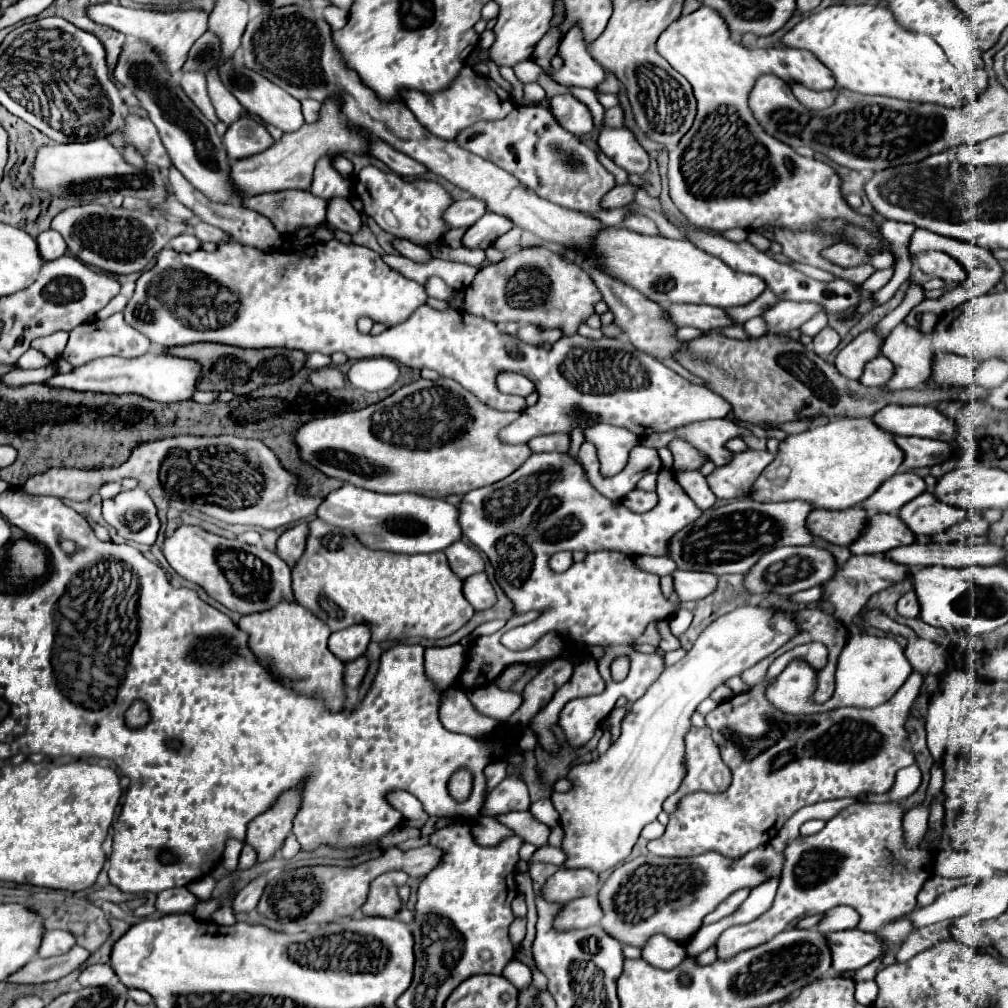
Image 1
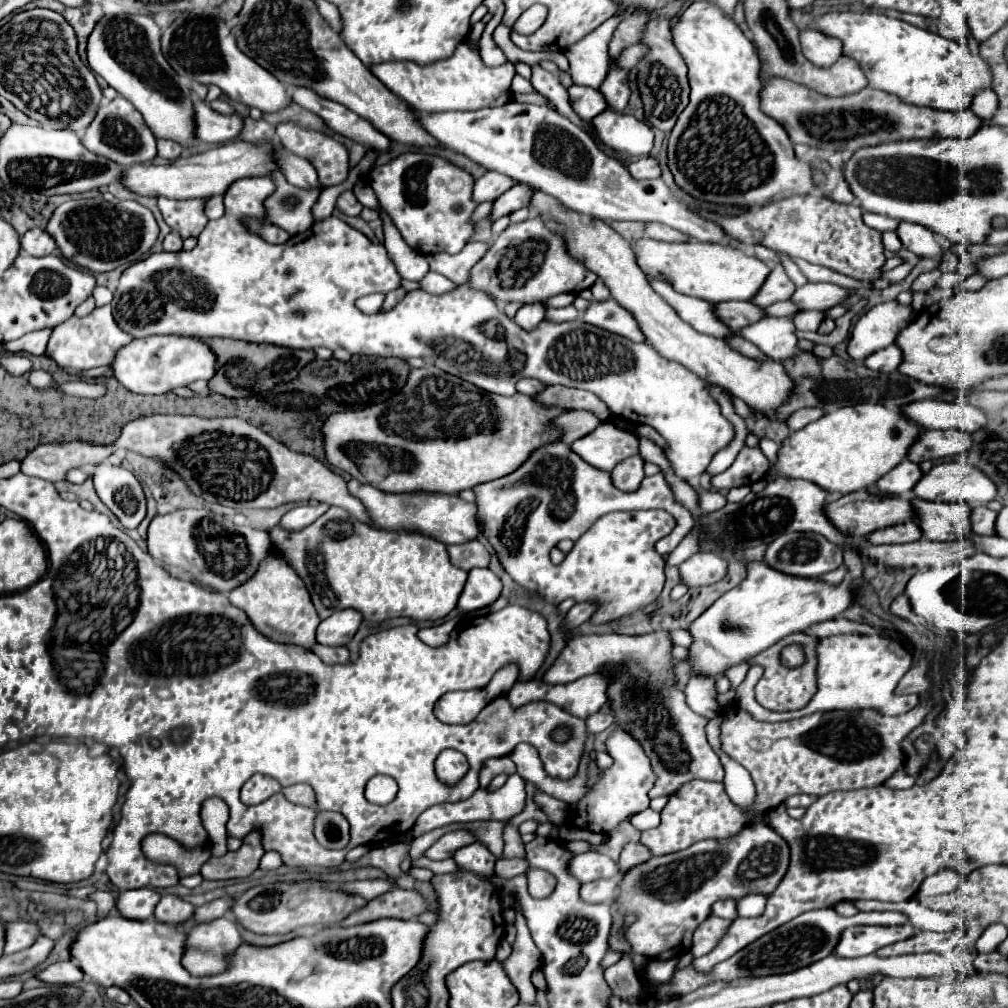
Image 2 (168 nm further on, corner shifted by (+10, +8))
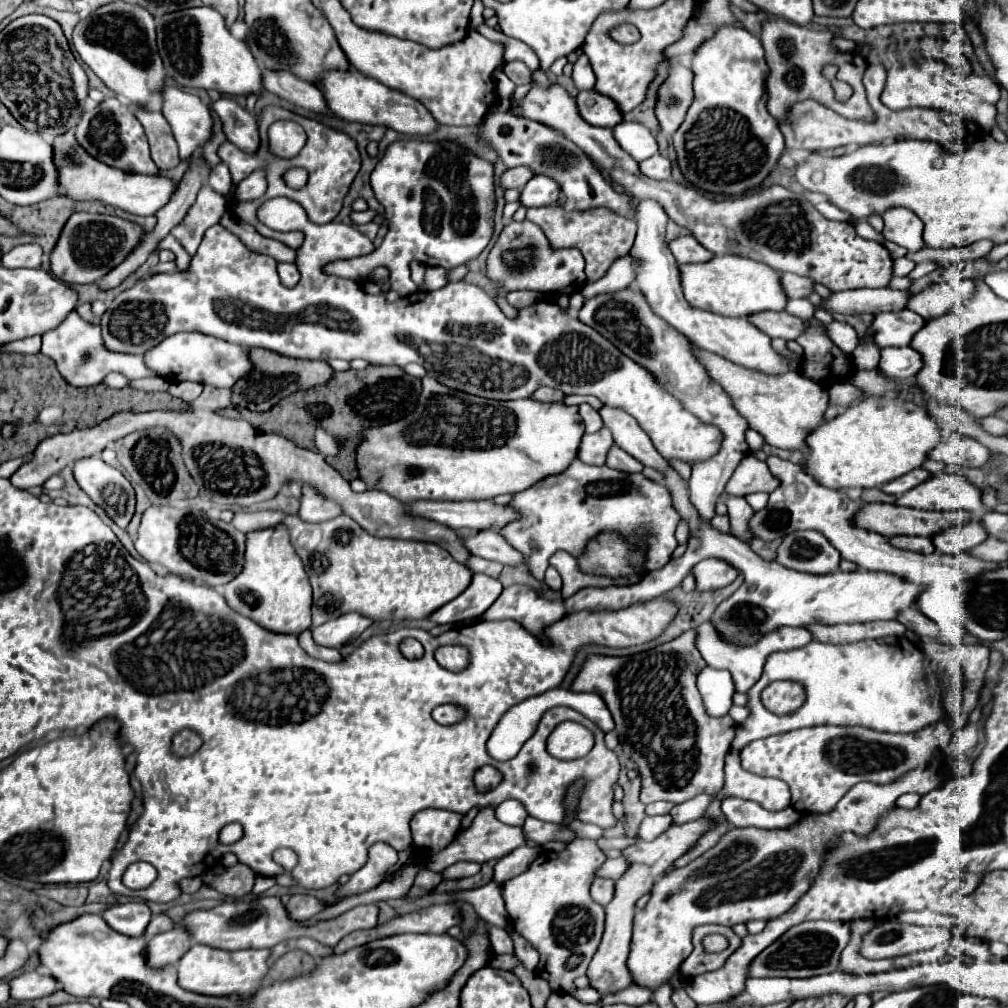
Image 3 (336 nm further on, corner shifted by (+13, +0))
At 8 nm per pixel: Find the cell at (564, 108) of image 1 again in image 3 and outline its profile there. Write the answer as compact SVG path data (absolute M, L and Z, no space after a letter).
M582 90L576 96L578 110L586 122L592 126L604 126L614 128L622 122L622 112L618 112L618 104L610 100L608 96L602 96L596 90Z

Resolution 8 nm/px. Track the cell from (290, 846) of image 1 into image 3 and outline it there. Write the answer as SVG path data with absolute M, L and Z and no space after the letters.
M256 876L256 884L254 884L254 888L252 888L252 896L254 896L254 898L262 896L262 892L266 892L268 888L272 888L274 884L276 884L276 880L274 880L274 878L266 878L266 876Z

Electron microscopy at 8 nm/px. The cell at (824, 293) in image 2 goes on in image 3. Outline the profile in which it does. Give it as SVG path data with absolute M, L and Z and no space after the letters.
M878 288L878 290L844 290L834 292L826 302L828 312L840 314L880 314L892 312L896 308L906 308L908 300L912 298L910 290L892 290L892 288Z

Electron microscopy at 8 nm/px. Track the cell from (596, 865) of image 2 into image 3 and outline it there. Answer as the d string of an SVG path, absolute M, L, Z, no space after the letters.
M624 856L620 858L612 858L612 860L606 860L602 864L602 868L598 870L596 876L604 876L604 878L612 878L612 880L618 880L628 868L628 860L624 860Z

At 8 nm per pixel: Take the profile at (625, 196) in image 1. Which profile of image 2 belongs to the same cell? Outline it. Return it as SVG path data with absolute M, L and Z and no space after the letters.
M655 158L635 160L627 166L627 170L635 180L647 180L647 178L659 178L661 176L661 168L659 168Z

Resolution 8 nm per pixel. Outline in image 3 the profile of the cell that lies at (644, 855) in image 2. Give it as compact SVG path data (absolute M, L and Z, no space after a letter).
M706 816L694 820L694 822L686 822L686 824L672 824L662 836L658 836L656 840L636 840L632 846L628 846L622 854L626 856L626 860L630 862L628 872L616 880L616 894L614 900L606 906L606 932L604 938L598 946L598 952L594 954L590 966L588 966L588 980L590 986L594 990L598 990L602 996L606 994L614 994L620 992L624 988L628 988L632 984L632 976L630 970L626 968L626 958L630 952L630 938L632 938L632 918L634 918L634 904L636 900L650 892L652 884L674 864L674 860L678 860L678 856L682 856L684 852L688 852L694 842L700 840L700 836L706 834L706 830L712 830L714 822Z

